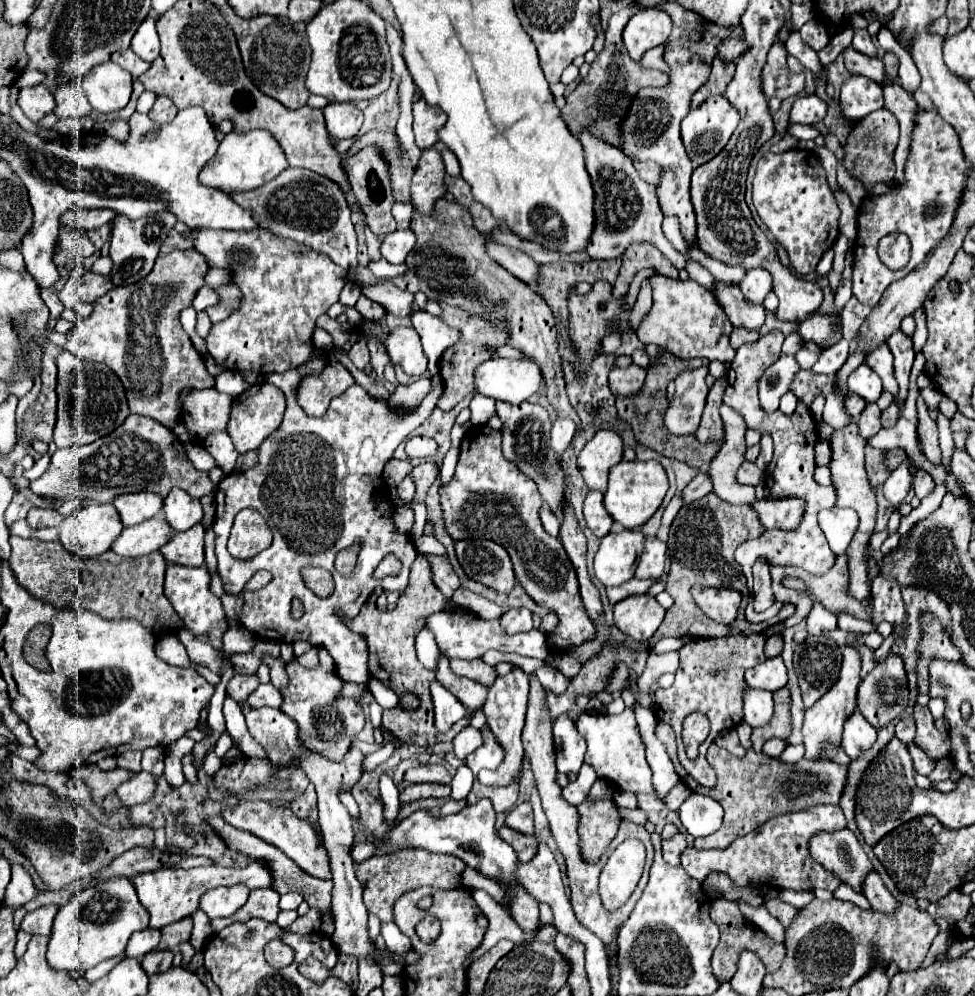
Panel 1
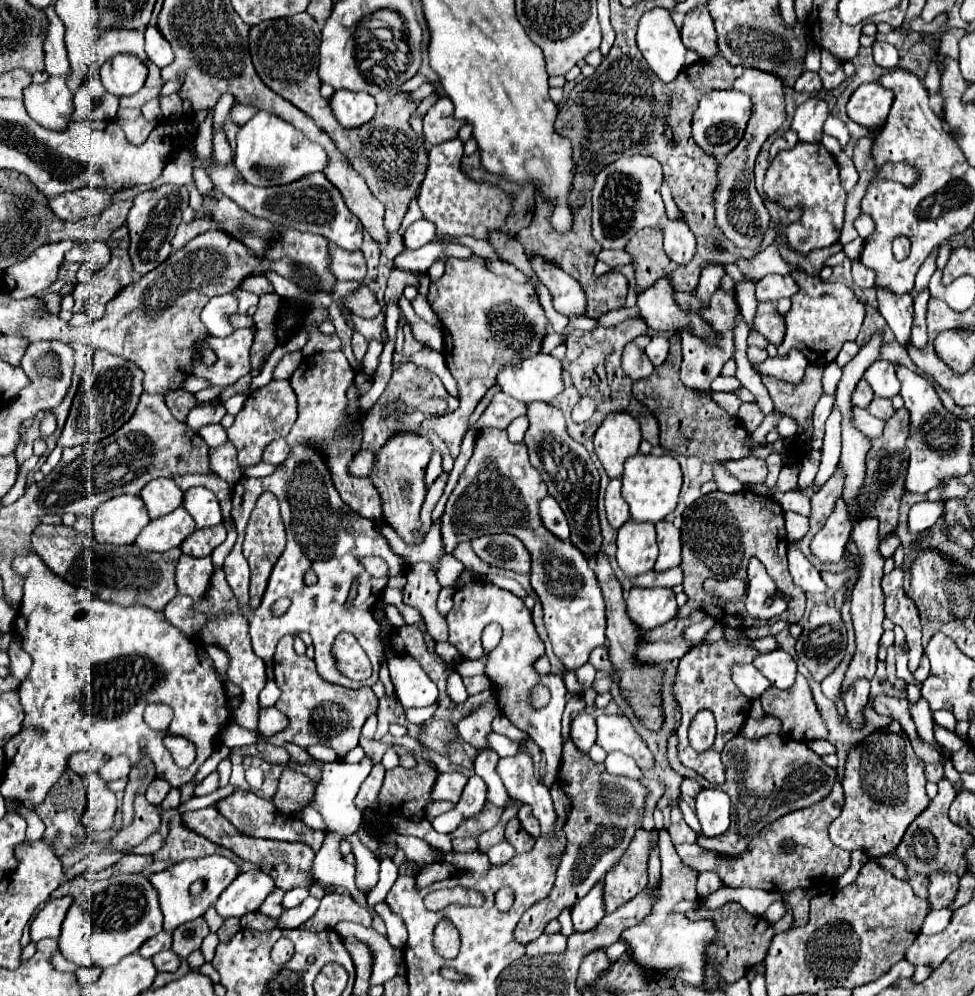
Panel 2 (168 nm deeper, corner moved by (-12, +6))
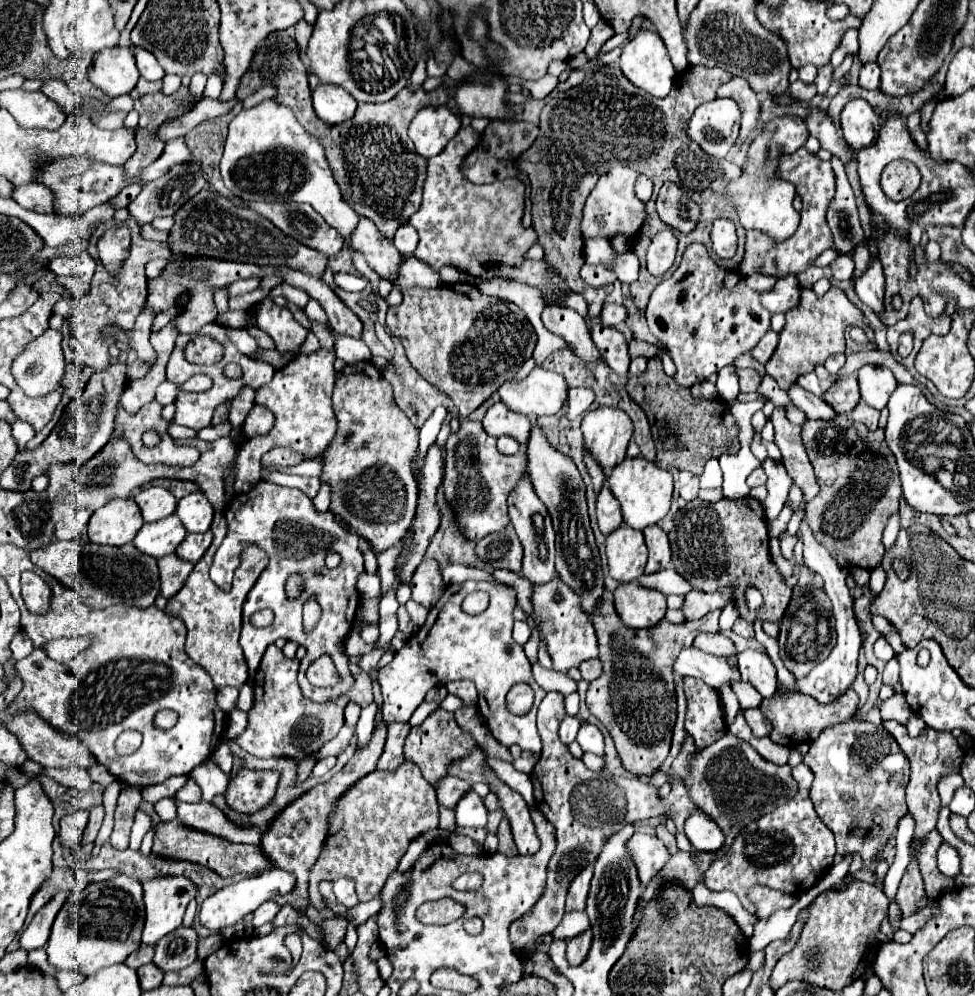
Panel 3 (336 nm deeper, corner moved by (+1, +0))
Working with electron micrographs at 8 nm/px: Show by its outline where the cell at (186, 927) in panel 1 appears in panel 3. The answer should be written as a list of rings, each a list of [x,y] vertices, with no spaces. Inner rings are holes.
[[[179,927],[165,935],[155,945],[153,963],[163,971],[177,971],[191,965],[197,959],[197,933],[193,929]]]

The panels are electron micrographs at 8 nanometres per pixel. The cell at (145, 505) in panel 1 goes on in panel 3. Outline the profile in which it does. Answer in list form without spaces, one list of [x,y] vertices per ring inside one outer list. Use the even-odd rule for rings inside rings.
[[[147,487],[133,495],[133,501],[139,505],[143,519],[147,523],[159,521],[163,517],[169,517],[175,511],[177,499],[163,487]]]

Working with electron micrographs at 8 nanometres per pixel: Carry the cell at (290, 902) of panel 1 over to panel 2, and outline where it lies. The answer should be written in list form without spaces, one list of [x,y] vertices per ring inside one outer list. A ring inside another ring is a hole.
[[[296,887],[296,889],[286,891],[284,893],[284,909],[290,909],[290,907],[300,905],[306,897],[308,897],[308,891],[304,887]]]

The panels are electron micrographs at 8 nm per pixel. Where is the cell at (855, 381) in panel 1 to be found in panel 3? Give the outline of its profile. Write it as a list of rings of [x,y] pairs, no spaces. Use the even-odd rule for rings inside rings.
[[[865,365],[859,369],[859,387],[861,387],[861,399],[873,407],[883,409],[891,397],[891,393],[897,387],[897,381],[893,373],[887,367],[879,365]]]

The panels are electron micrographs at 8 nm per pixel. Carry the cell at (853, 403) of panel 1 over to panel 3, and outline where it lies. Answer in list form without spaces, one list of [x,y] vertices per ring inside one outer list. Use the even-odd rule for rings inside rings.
[[[855,375],[841,377],[839,383],[833,383],[831,389],[825,393],[825,401],[831,407],[835,407],[835,411],[839,411],[839,413],[851,413],[855,409],[855,405],[861,401]]]

